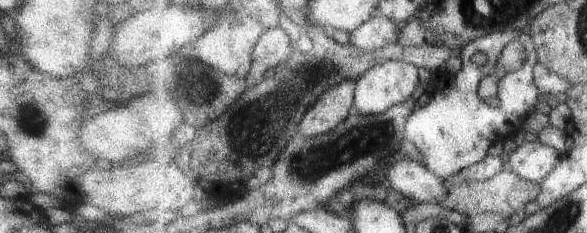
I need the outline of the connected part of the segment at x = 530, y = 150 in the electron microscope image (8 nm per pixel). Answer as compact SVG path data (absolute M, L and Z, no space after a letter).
M538 139L520 145L507 159L507 166L524 180L540 184L561 163L563 154Z

